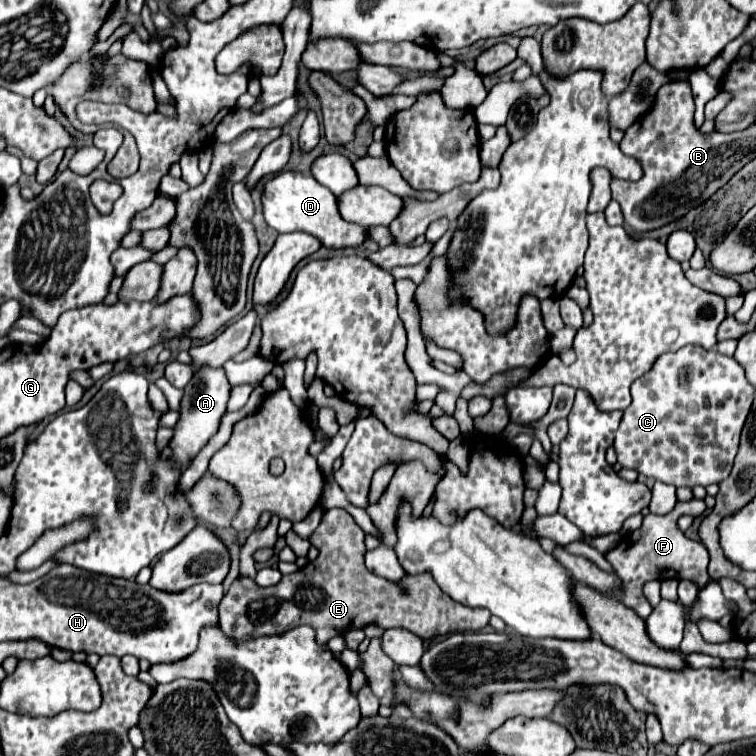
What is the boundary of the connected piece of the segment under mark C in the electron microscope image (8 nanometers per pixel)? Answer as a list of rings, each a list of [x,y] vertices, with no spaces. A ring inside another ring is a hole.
[[[686,345],[676,353],[664,353],[648,375],[642,375],[632,383],[632,403],[624,411],[614,439],[618,463],[674,487],[694,489],[696,485],[708,487],[724,481],[738,451],[738,439],[752,405],[752,395],[754,387],[748,383],[744,369],[734,357],[706,351],[698,345]]]

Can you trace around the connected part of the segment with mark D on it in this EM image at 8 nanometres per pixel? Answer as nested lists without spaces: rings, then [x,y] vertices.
[[[282,171],[270,179],[262,195],[266,223],[278,233],[308,233],[314,235],[326,249],[348,249],[360,247],[368,239],[368,229],[342,219],[338,209],[338,197],[322,187],[312,175],[298,171]]]

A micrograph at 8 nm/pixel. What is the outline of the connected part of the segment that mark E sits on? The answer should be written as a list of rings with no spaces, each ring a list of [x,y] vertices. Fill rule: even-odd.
[[[340,507],[326,509],[322,515],[322,523],[312,533],[310,543],[320,549],[320,555],[310,561],[306,567],[298,569],[292,575],[284,575],[280,585],[274,587],[260,587],[250,577],[238,577],[228,593],[224,595],[220,603],[220,629],[226,637],[234,641],[252,641],[256,637],[266,635],[278,635],[288,629],[294,629],[298,625],[310,625],[316,631],[316,641],[320,645],[326,645],[332,637],[344,635],[352,629],[364,629],[368,625],[380,625],[382,629],[390,627],[406,627],[420,635],[422,639],[434,637],[434,635],[448,635],[448,633],[466,633],[466,631],[482,631],[488,621],[490,613],[488,609],[472,609],[466,607],[452,597],[448,597],[440,587],[432,581],[428,573],[424,575],[406,575],[400,581],[388,581],[384,577],[378,577],[370,573],[364,565],[364,531],[356,525],[356,521]]]

